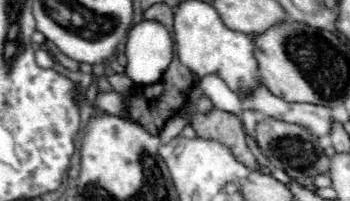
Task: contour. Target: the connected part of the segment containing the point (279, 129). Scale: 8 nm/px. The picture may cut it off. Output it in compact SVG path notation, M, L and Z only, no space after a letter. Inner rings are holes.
M264 119L256 127L256 141L274 167L282 169L286 175L290 175L302 185L306 185L306 179L326 175L330 171L330 157L324 155L318 139L312 137L312 133L308 133L306 129L300 129L300 125L288 125L284 121Z

